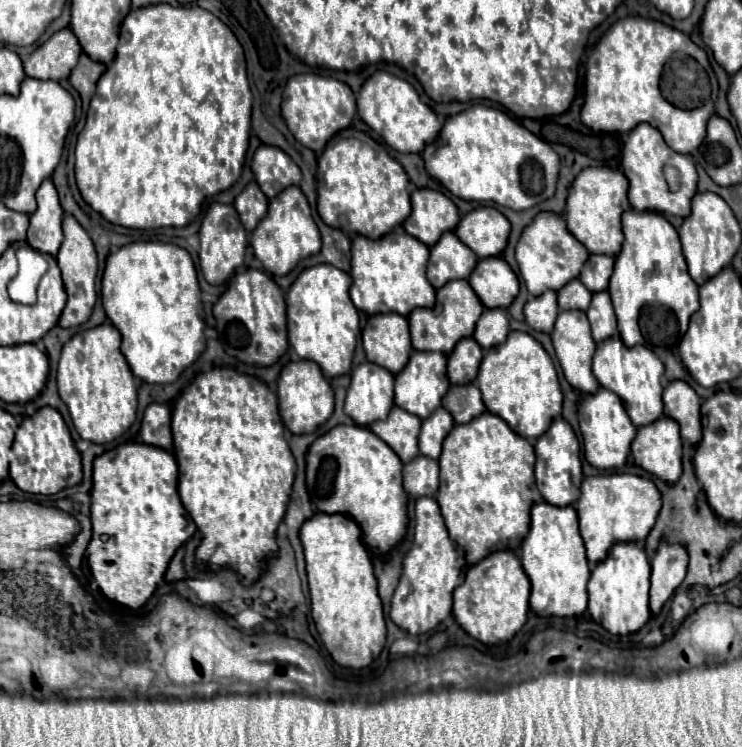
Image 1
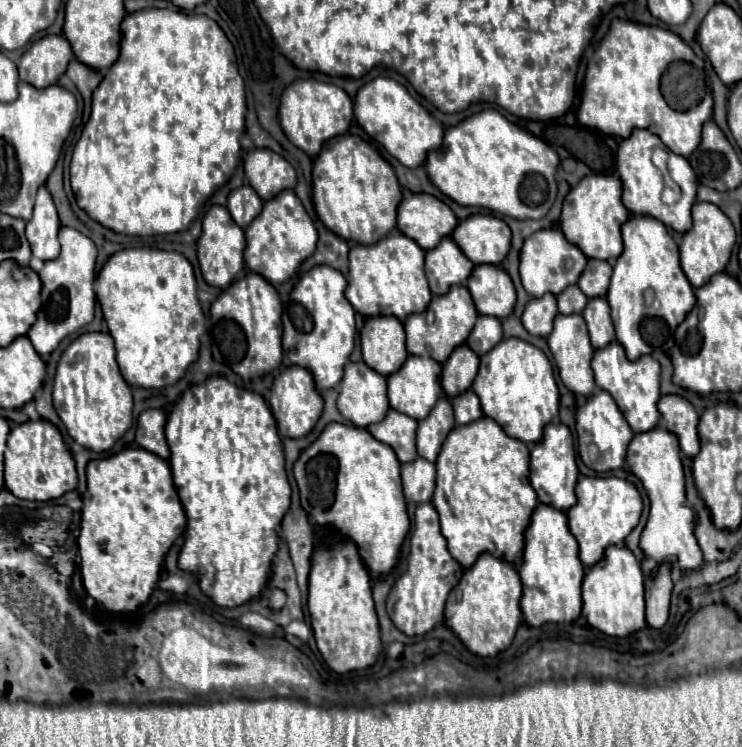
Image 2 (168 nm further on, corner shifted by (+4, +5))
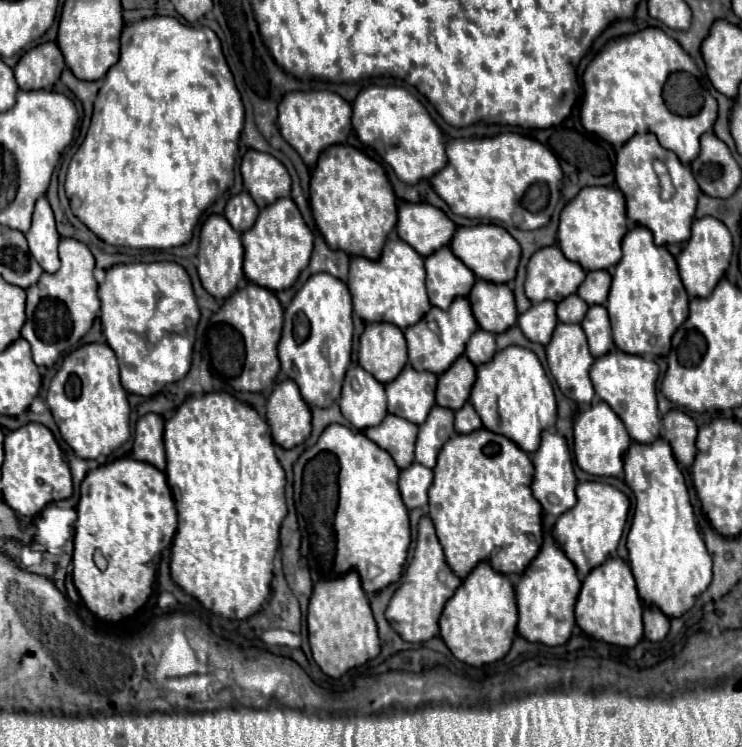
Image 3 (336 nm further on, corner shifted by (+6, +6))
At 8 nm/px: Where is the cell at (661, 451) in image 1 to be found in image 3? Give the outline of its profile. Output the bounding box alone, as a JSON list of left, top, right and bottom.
[625,438,711,616]

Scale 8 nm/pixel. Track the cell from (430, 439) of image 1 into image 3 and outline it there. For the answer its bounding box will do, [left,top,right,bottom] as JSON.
[415,408,455,468]

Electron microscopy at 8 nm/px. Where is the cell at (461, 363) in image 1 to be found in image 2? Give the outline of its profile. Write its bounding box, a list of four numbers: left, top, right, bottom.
[441,345,479,399]

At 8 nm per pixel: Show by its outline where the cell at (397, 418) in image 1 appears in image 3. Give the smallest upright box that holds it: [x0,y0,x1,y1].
[363,414,417,468]

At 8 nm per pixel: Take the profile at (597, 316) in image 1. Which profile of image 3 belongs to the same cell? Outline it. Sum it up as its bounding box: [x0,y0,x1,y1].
[581,304,615,358]

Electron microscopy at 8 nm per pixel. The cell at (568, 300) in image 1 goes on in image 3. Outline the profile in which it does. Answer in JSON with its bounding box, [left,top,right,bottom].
[557,294,587,322]

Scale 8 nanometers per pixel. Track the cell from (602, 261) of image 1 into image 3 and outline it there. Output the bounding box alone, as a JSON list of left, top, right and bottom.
[577,270,611,304]

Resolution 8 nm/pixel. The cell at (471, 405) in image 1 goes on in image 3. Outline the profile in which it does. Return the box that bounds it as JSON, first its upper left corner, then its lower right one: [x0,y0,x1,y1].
[455,402,483,434]

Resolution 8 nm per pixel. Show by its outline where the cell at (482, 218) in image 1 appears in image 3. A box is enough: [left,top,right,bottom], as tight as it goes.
[449,224,521,284]

